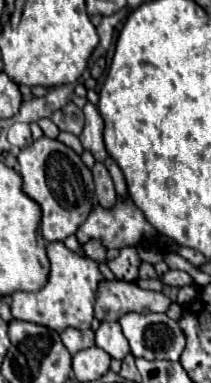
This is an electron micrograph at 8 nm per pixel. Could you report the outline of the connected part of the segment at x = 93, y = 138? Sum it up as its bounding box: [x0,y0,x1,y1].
[80,103,108,161]

